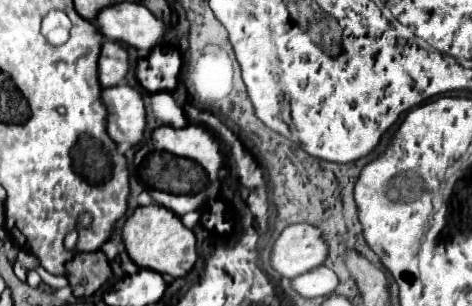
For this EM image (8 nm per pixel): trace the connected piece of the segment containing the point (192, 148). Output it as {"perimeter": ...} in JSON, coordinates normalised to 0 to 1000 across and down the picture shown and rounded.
{"perimeter":[[[331,415],[318,454],[331,487],[369,493],[377,513],[394,513],[424,533],[441,572],[462,572],[470,546],[475,513],[466,500],[466,474],[453,448],[445,448],[445,435],[432,415]]]}

